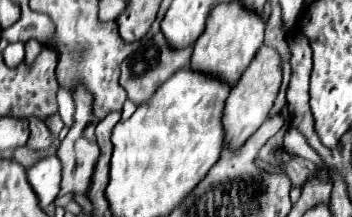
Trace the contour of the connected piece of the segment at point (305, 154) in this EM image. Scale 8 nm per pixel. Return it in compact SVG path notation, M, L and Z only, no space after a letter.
M290 126L284 134L284 144L286 148L290 148L290 154L292 156L302 156L302 158L308 158L308 160L314 160L314 164L320 164L318 160L318 154L308 146L306 138L298 132L298 128Z

